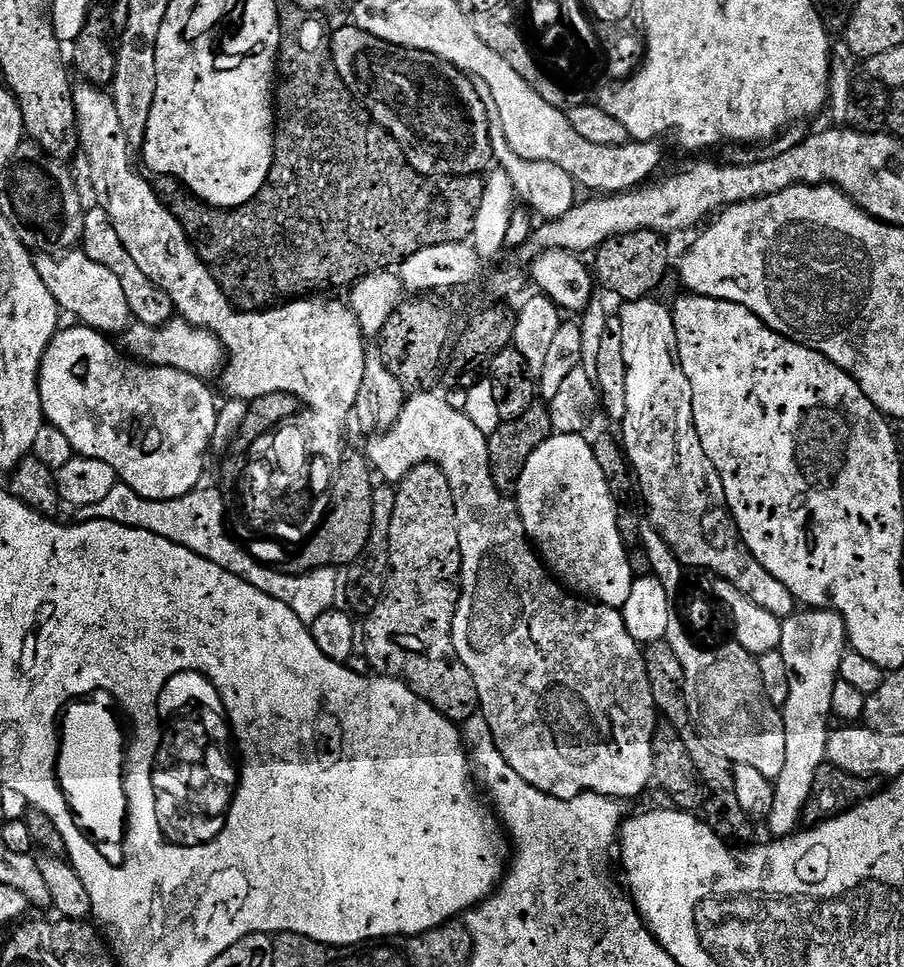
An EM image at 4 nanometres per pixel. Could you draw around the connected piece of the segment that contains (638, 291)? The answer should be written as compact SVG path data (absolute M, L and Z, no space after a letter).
M636 231L607 240L595 253L594 272L599 285L624 302L647 299L653 293L652 287L661 284L668 270L668 248L664 240L661 233L654 231Z

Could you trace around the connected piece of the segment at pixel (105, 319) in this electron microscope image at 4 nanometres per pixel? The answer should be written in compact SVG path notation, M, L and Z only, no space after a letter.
M70 250L61 256L39 253L34 262L43 284L50 290L61 311L76 316L85 327L108 336L118 336L128 330L132 322L129 304L119 278L110 269L94 262L82 250Z

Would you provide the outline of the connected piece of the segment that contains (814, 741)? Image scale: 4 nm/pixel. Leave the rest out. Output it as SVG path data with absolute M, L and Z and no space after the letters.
M800 610L782 623L779 651L790 678L790 690L782 700L786 730L786 766L774 782L774 810L770 810L766 827L776 838L788 838L801 827L804 807L813 799L812 791L818 770L828 758L828 719L833 719L831 703L834 686L840 679L840 663L849 651L848 627L844 619L831 610Z

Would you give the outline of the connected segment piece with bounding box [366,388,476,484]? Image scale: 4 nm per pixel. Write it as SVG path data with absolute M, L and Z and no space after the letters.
M430 388L415 391L404 404L394 427L384 435L367 439L366 455L373 469L388 482L399 484L415 465L436 464L444 474L456 464L472 464L472 428L475 424L462 411L448 405L442 392Z

